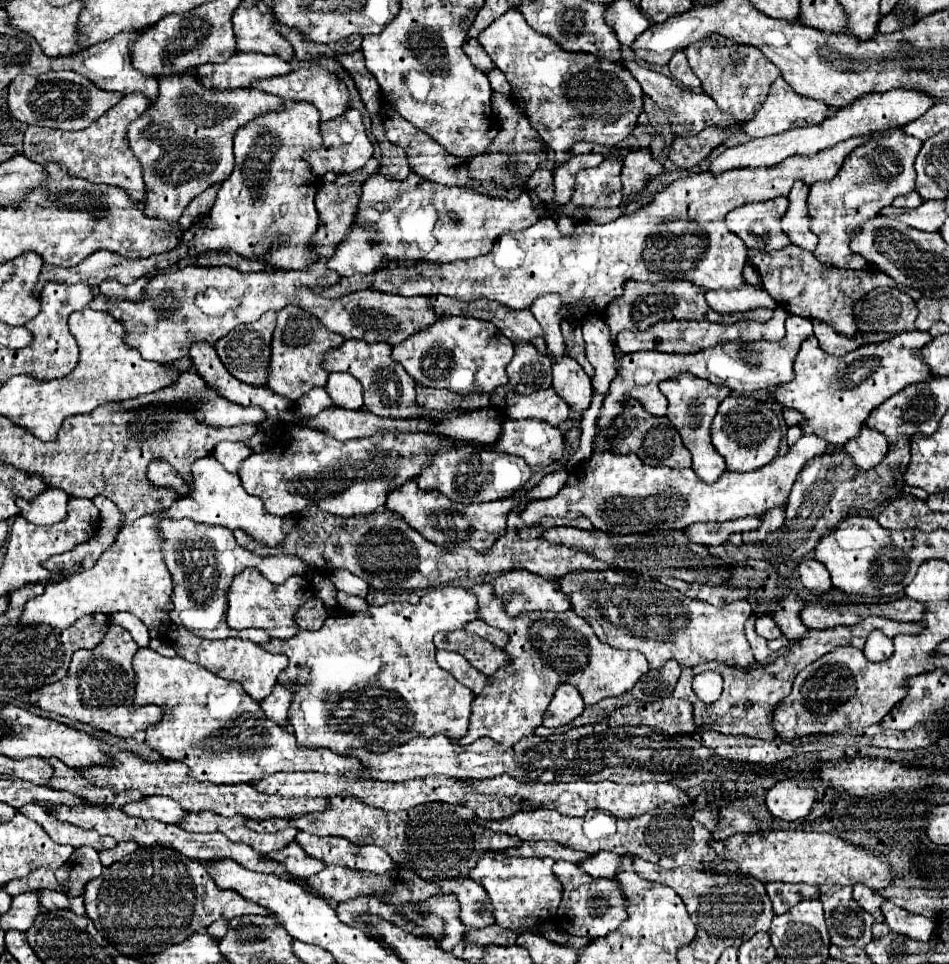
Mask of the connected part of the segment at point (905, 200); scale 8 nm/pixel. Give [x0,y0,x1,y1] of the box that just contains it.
[892,192,922,208]

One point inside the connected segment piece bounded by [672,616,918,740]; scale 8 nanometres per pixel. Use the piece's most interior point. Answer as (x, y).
(746, 707)

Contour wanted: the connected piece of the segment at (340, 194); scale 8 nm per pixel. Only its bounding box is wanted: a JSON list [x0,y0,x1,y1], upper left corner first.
[314,158,380,260]

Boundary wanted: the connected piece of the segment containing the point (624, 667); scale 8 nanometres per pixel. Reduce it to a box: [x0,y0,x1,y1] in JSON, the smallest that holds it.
[464,584,648,746]

